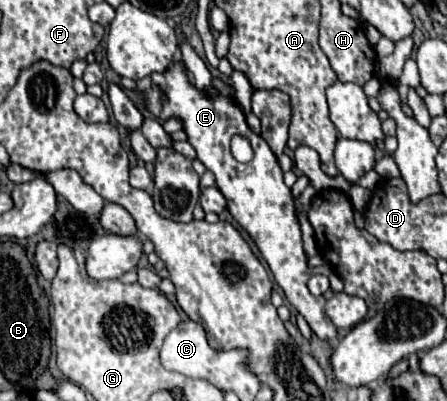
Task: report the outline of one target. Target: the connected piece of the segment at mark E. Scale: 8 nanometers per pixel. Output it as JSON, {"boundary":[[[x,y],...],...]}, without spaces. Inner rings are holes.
{"boundary":[[[174,61],[164,71],[164,83],[168,85],[168,101],[164,107],[156,107],[156,93],[152,77],[146,77],[144,81],[138,81],[136,91],[146,93],[146,109],[154,111],[158,119],[180,119],[182,129],[188,135],[188,143],[196,149],[198,159],[204,159],[204,167],[210,169],[216,175],[216,187],[222,191],[222,195],[228,199],[228,211],[230,215],[246,229],[246,233],[252,237],[256,247],[260,249],[262,257],[266,259],[276,283],[282,287],[286,299],[298,309],[298,313],[308,321],[312,331],[320,339],[336,339],[336,327],[330,323],[330,319],[324,315],[322,299],[314,297],[306,281],[310,279],[310,269],[306,265],[306,253],[302,247],[300,237],[300,225],[296,219],[296,207],[290,189],[286,187],[282,179],[282,169],[276,161],[276,155],[268,147],[268,143],[256,135],[244,117],[244,111],[234,99],[234,89],[226,85],[222,79],[212,77],[212,87],[216,89],[216,95],[210,95],[206,91],[200,91],[194,87],[194,83],[188,77],[188,71],[182,61]],[[232,135],[244,135],[250,139],[254,149],[254,161],[252,163],[238,163],[230,153],[230,139]]]}

